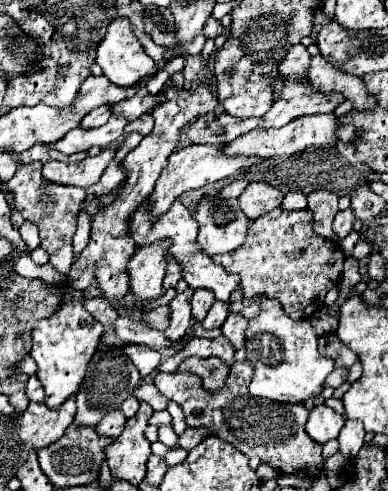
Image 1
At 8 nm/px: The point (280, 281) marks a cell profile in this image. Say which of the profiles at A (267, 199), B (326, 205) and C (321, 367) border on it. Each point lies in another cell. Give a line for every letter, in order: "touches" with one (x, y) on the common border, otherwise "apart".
A: touches (265, 213)
B: touches (315, 231)
C: touches (283, 308)

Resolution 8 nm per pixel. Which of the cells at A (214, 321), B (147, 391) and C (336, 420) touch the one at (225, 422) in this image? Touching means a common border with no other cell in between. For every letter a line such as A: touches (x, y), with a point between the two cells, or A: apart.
A: apart
B: touches (160, 391)
C: touches (307, 432)

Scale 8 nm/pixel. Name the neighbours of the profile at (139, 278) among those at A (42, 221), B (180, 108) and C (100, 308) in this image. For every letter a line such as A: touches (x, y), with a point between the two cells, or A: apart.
A: apart
B: touches (127, 267)
C: apart

